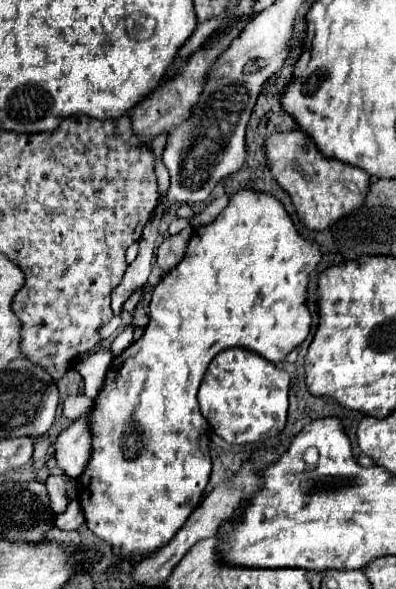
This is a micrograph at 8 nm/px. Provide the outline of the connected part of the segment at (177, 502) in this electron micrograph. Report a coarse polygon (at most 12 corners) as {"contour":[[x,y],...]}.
{"contour":[[235,193],[113,357],[77,477],[125,557],[201,503],[211,359],[305,341],[321,251]]}

